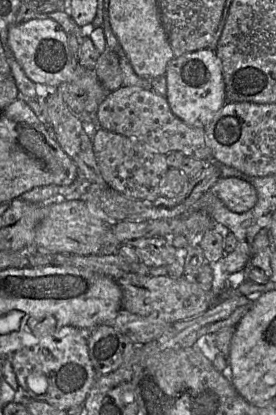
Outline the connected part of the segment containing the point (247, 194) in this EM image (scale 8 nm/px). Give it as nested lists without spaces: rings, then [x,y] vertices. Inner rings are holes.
[[[220,178],[211,188],[212,193],[234,213],[245,213],[257,202],[257,193],[248,178]]]

